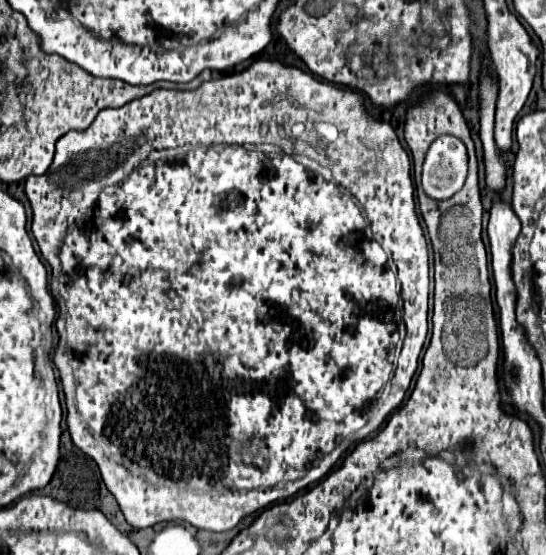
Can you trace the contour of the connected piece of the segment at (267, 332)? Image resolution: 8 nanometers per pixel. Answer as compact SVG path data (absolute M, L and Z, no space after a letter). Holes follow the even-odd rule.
M258 59L254 61L246 71L242 73L234 73L234 75L226 75L220 79L212 79L202 83L198 89L194 91L166 91L166 89L156 89L150 95L130 101L124 107L118 109L102 109L96 119L92 121L92 125L84 131L68 131L60 141L58 141L58 149L54 155L54 161L50 165L50 169L40 175L40 177L28 177L26 181L26 195L30 199L32 205L32 235L38 241L40 253L44 255L44 259L52 259L52 255L58 255L62 261L62 277L60 277L60 295L66 301L67 315L59 315L57 332L67 340L67 349L64 351L56 351L54 353L54 363L60 371L60 379L62 379L62 387L64 387L64 395L66 395L67 424L72 441L78 449L82 449L88 457L92 457L102 473L102 479L108 487L108 491L114 495L114 499L118 501L126 521L134 527L134 529L146 529L152 527L156 523L162 521L186 521L198 529L208 529L208 531L228 531L234 529L242 517L252 515L256 511L266 509L266 505L274 503L274 501L282 501L288 499L292 495L296 495L298 491L303 491L308 486L320 481L328 474L336 465L336 461L342 457L342 453L352 445L368 439L370 435L377 432L382 426L382 421L401 405L405 393L408 390L411 380L418 367L418 355L422 351L424 339L428 333L428 299L429 299L429 261L428 249L426 249L426 239L422 233L422 227L418 223L418 215L416 215L414 201L414 183L411 177L411 159L404 147L400 145L394 129L390 123L372 117L370 113L364 111L364 97L358 91L352 89L338 89L335 84L328 81L322 81L298 67L290 67L284 65L280 61L270 61L270 59ZM72 191L80 191L82 199L80 203L72 203L70 201L70 193Z

